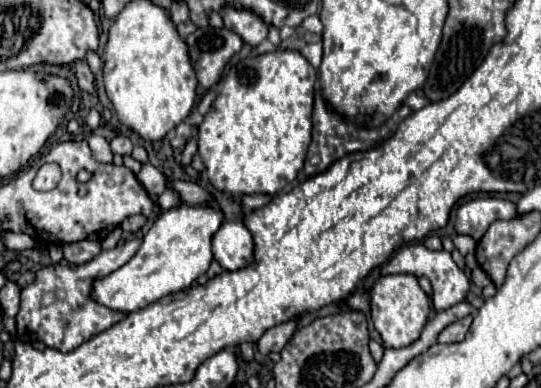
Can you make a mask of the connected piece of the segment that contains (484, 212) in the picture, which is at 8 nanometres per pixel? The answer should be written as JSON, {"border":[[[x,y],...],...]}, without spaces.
{"border":[[[476,198],[458,208],[456,214],[456,232],[468,234],[474,240],[480,240],[486,232],[486,228],[494,220],[512,220],[516,218],[516,204],[510,200],[498,200],[498,198]]]}

